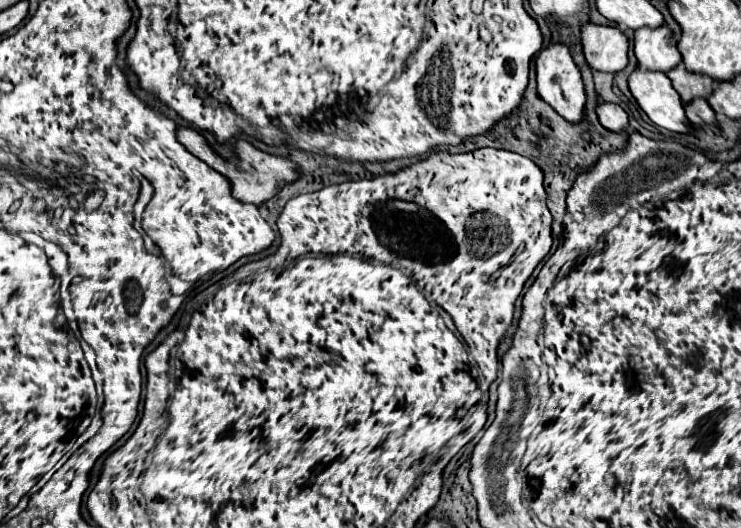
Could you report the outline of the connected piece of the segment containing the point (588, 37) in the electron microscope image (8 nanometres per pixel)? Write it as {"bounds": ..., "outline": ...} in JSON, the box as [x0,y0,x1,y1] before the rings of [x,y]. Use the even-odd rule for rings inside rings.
{"bounds":[579,22,629,74],"outline":[[[591,22],[583,24],[579,30],[583,56],[591,70],[615,74],[627,66],[629,40],[621,30],[613,26],[597,26]]]}

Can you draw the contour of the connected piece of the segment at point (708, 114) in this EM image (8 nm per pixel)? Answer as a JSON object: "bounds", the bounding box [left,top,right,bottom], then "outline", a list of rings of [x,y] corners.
{"bounds":[683,98,715,126],"outline":[[[695,98],[693,102],[683,104],[685,114],[693,126],[703,126],[703,124],[715,124],[715,112],[707,104],[705,98]]]}

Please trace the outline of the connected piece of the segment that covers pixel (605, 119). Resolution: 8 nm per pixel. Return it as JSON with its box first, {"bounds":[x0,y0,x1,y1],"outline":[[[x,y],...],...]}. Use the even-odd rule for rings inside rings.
{"bounds":[595,102,629,132],"outline":[[[599,102],[595,106],[595,114],[601,122],[601,126],[605,126],[611,132],[623,132],[629,124],[627,120],[627,112],[619,106],[619,104],[611,104],[611,102]]]}

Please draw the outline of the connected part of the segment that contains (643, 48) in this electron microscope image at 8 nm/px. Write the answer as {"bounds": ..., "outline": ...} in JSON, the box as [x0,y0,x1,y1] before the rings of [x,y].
{"bounds":[633,26,681,72],"outline":[[[667,26],[641,28],[633,34],[633,52],[641,68],[669,72],[673,66],[681,64],[681,54],[673,32]]]}

